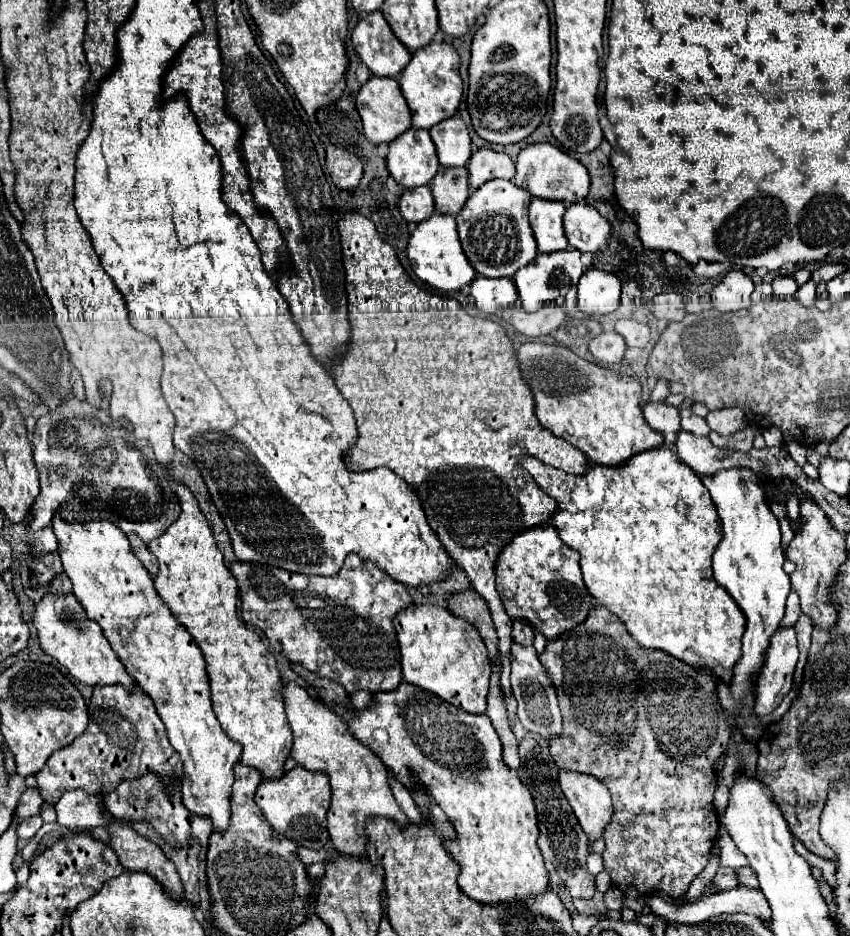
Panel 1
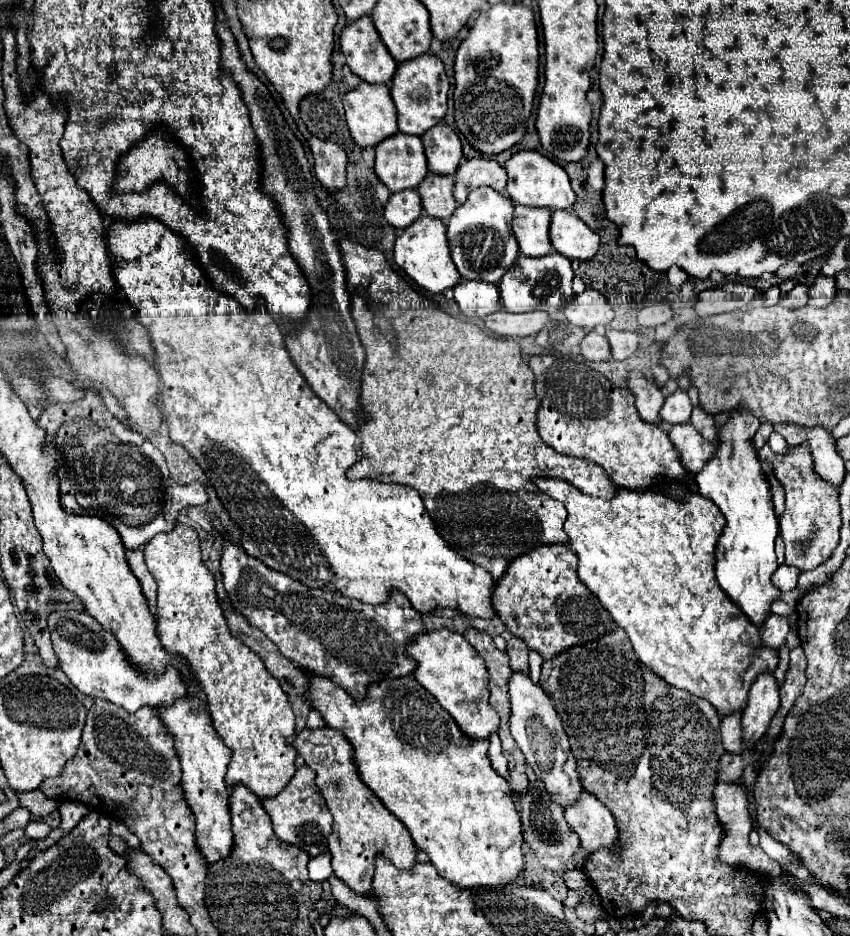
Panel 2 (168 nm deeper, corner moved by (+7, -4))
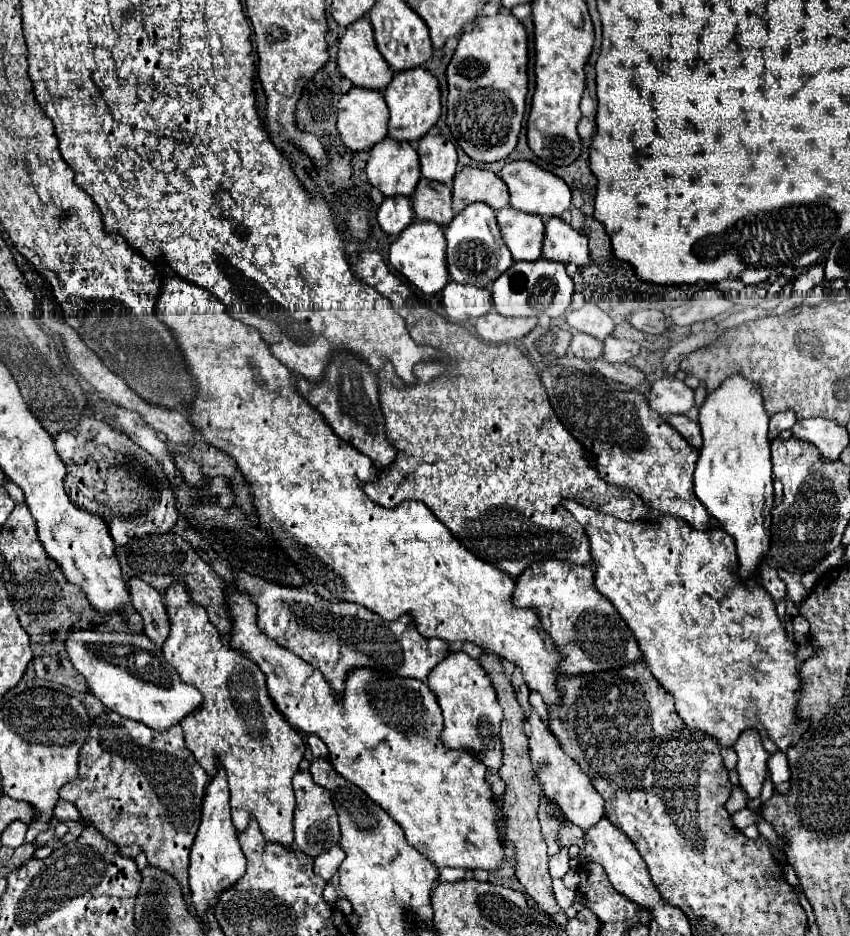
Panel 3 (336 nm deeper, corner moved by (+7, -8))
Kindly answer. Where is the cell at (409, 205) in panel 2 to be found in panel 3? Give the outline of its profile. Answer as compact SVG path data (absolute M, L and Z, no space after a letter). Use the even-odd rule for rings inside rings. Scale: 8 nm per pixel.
M406 196L386 198L378 208L378 222L386 234L400 234L412 220L412 202Z

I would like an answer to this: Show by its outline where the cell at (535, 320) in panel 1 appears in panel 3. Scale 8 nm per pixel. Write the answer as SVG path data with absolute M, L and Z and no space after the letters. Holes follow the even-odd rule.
M490 312L478 318L476 332L492 344L522 340L532 332L532 328L538 324L538 318L506 318L498 312Z

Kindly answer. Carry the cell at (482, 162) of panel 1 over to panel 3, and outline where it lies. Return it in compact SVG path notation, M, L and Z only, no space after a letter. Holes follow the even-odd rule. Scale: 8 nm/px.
M464 166L456 172L454 184L454 212L458 214L472 202L486 202L494 210L500 210L508 204L508 190L504 188L504 180L490 170Z

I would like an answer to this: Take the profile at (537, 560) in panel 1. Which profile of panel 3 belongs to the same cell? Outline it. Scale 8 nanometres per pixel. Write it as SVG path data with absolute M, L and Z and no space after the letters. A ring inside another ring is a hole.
M544 560L530 566L516 578L512 604L516 608L532 608L538 614L544 630L556 644L556 652L562 656L558 664L558 672L562 674L598 672L642 658L624 620L620 626L620 614L594 588L594 572L588 566L578 566L568 560Z

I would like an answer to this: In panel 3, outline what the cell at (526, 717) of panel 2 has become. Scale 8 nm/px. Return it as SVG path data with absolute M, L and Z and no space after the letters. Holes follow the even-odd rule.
M530 708L526 724L532 728L528 732L528 738L530 738L528 758L532 764L532 774L536 776L542 794L560 808L560 812L566 820L580 826L582 830L590 828L592 824L596 824L600 820L600 816L604 816L604 800L594 790L590 778L580 770L580 766L562 752L558 738L550 732L550 728L544 724L544 720L536 714L534 708Z

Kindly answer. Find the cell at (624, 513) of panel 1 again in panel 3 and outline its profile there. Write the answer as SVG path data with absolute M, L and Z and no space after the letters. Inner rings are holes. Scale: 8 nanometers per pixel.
M562 500L562 504L586 530L596 566L596 590L614 604L632 630L644 662L658 684L674 696L676 712L686 726L706 732L722 746L734 746L740 732L756 728L770 754L776 750L786 752L790 744L796 744L808 728L806 722L796 720L794 712L802 686L796 668L796 644L788 640L782 622L778 626L776 604L758 580L752 578L746 586L740 584L736 576L738 558L734 538L720 526L700 532L688 526L688 522L666 514L622 522L614 516L580 506L574 500Z

